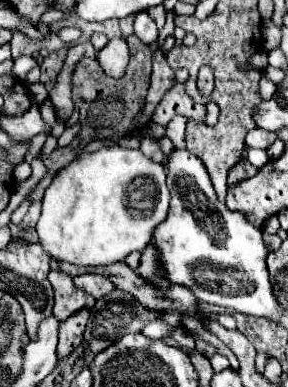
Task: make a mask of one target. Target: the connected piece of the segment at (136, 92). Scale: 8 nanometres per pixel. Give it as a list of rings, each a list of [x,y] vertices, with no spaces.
[[[132,35],[128,37],[128,47],[130,47],[130,61],[128,61],[128,67],[124,71],[124,75],[120,79],[112,79],[108,77],[100,63],[96,59],[82,59],[78,65],[76,65],[76,71],[72,75],[72,101],[74,105],[80,109],[80,125],[82,125],[82,131],[80,135],[66,147],[58,147],[54,149],[50,155],[44,155],[40,153],[40,159],[44,163],[44,167],[48,169],[48,173],[40,179],[40,183],[28,193],[28,199],[32,203],[40,201],[42,195],[44,195],[44,189],[50,185],[50,177],[60,171],[62,167],[66,167],[66,163],[70,163],[80,151],[84,145],[88,145],[90,141],[96,141],[96,139],[110,139],[110,137],[116,137],[116,135],[122,135],[122,133],[128,133],[128,131],[136,131],[134,123],[136,123],[136,117],[140,115],[142,107],[144,107],[144,99],[146,99],[146,93],[148,93],[148,87],[150,87],[150,71],[152,71],[152,53],[150,53],[150,47],[148,45],[142,45],[142,41]]]

